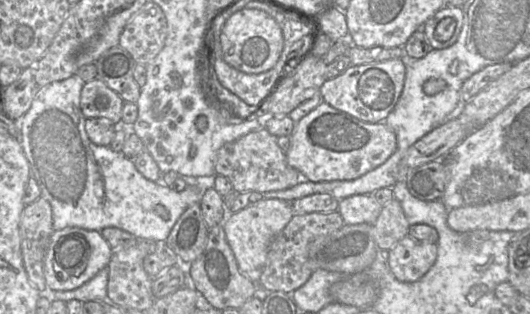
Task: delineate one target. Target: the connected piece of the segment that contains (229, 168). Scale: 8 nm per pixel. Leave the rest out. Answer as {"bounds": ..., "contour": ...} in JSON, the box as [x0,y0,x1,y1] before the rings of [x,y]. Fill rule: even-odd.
{"bounds":[215,128,305,192],"contour":[[[266,128],[252,131],[233,142],[224,144],[216,153],[215,172],[225,176],[237,192],[269,192],[291,188],[305,178],[291,167],[276,136]]]}

